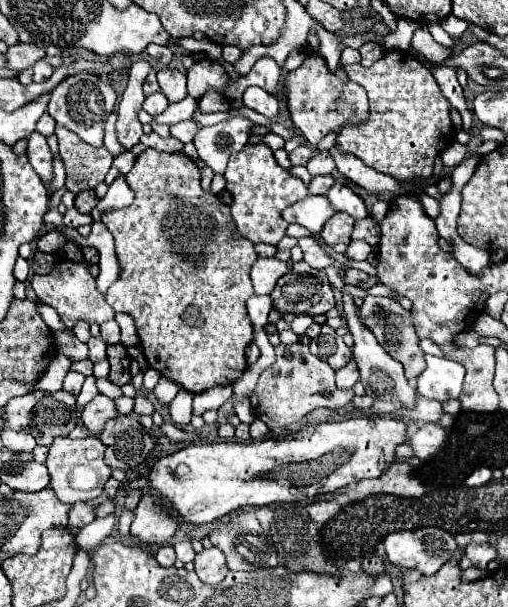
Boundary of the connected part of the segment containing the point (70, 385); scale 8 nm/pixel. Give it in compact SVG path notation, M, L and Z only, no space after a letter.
M69 371L69 373L67 373L67 377L65 377L65 381L63 381L63 389L65 389L65 391L69 391L69 393L73 393L73 395L79 395L83 381L85 381L85 375Z

